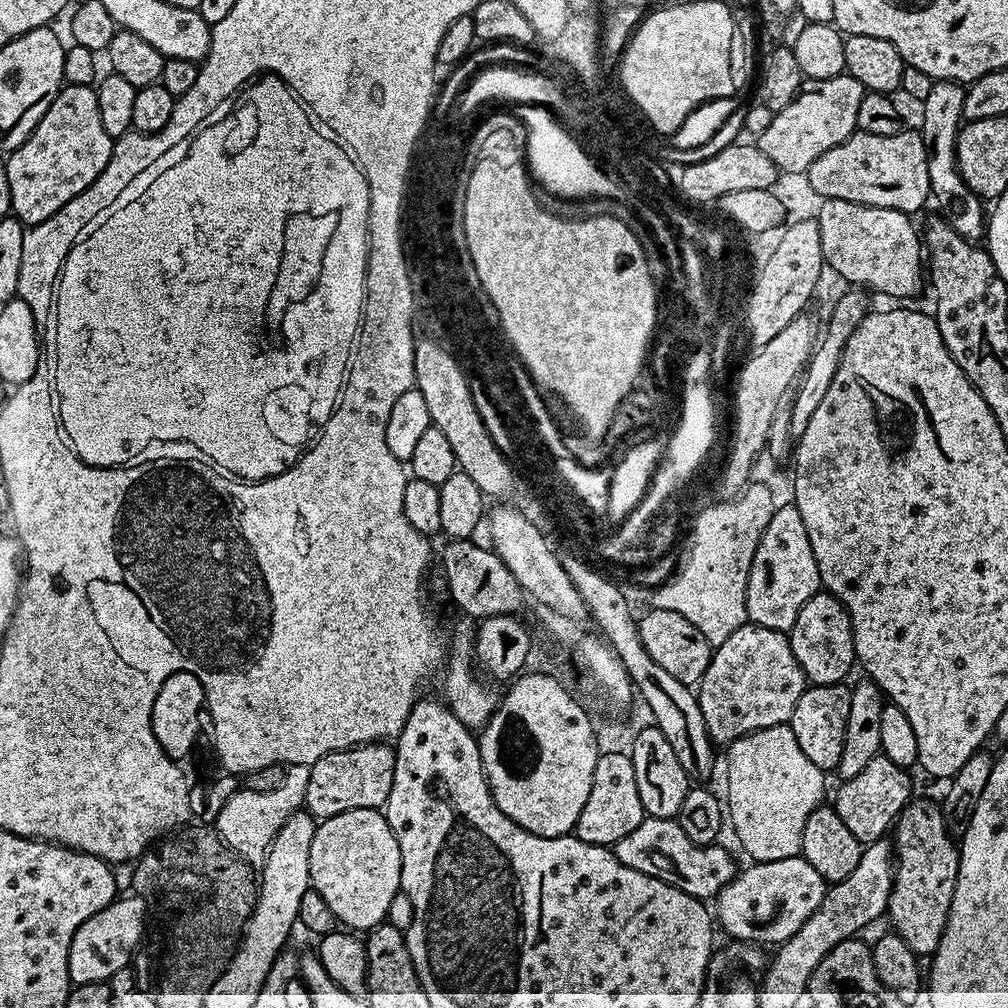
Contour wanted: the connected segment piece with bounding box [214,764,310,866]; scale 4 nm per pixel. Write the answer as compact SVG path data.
M306 764L287 765L282 786L278 790L255 792L245 787L237 790L222 806L216 816L214 830L220 835L221 840L248 864L253 866L263 865L268 848L274 842L278 830L290 819L295 812L304 808L306 798L306 785L310 782L310 767Z

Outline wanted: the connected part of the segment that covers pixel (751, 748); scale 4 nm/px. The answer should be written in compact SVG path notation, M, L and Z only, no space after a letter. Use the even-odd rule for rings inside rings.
M779 724L752 732L749 736L738 738L727 745L728 752L728 800L726 812L732 815L732 828L744 847L744 852L753 861L774 862L782 858L800 855L802 846L802 830L806 830L806 818L821 807L824 796L825 769L814 766L806 754L802 754L802 746L798 746L798 738L794 738L794 730L788 724Z

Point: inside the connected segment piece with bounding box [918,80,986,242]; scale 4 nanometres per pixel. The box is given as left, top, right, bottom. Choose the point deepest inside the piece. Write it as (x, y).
(944, 108)

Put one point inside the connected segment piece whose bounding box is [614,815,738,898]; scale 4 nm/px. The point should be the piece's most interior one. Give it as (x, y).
(659, 847)

